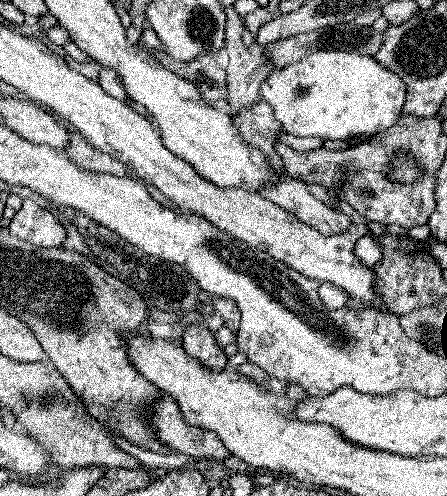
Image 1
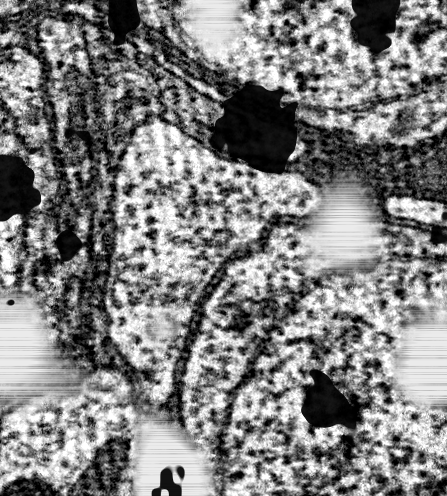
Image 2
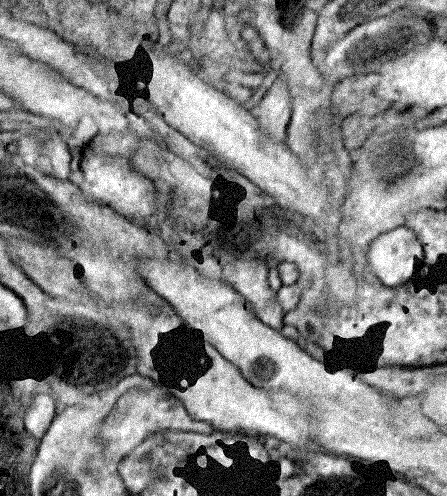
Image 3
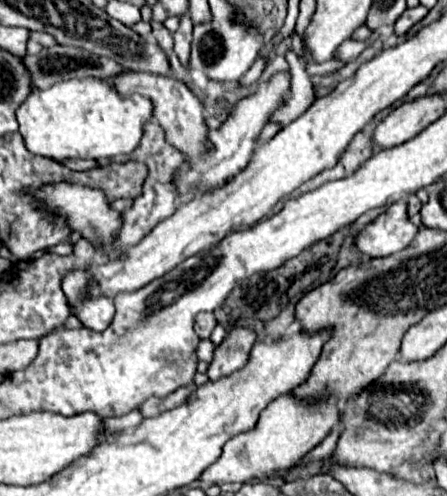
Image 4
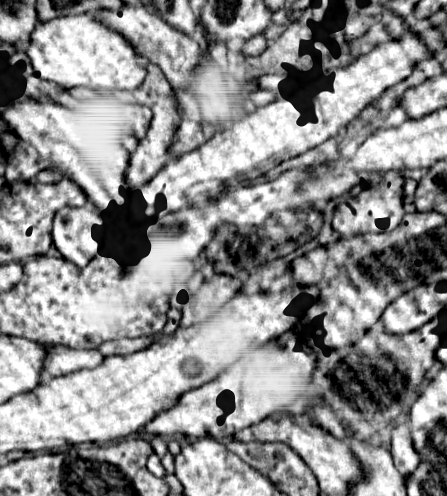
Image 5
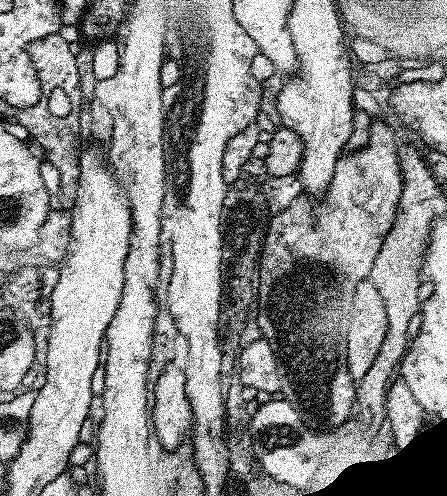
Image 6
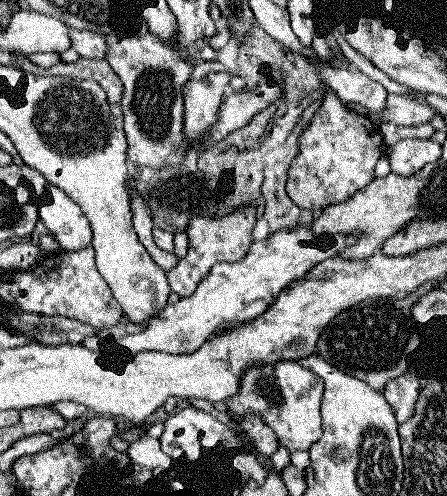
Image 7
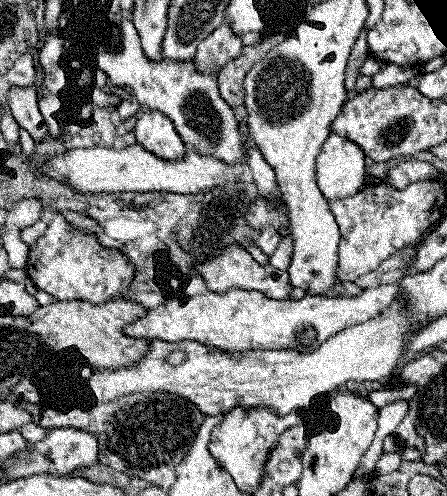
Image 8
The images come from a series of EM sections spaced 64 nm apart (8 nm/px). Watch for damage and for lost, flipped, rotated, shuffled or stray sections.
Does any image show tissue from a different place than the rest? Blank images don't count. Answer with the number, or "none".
2

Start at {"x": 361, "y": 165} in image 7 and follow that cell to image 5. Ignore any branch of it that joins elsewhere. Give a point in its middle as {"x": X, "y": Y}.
{"x": 377, "y": 209}

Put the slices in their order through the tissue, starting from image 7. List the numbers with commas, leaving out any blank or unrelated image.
7, 8, 3, 5, 4, 1, 6

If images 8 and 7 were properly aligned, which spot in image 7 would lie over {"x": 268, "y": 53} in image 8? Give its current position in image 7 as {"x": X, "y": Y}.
{"x": 64, "y": 81}

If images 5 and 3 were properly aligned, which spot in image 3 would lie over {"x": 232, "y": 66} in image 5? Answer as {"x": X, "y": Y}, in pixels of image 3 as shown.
{"x": 270, "y": 64}

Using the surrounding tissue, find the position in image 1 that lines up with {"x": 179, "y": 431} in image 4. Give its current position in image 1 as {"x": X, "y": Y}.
{"x": 260, "y": 412}

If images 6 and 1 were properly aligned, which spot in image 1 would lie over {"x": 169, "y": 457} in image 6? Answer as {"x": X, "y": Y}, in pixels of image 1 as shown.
{"x": 0, "y": 104}

